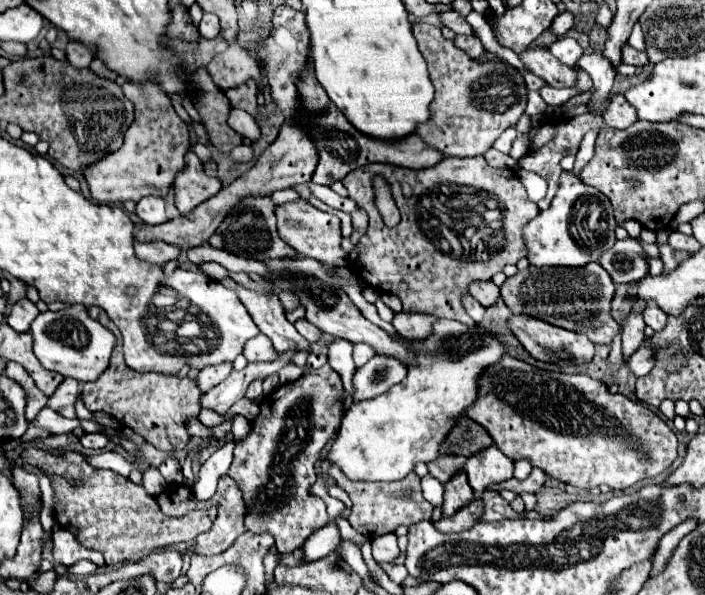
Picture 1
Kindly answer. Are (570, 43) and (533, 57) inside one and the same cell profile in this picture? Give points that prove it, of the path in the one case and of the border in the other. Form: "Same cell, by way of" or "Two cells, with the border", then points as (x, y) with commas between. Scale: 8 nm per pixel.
Two cells, with the border (548, 48), (550, 54), (558, 58), (560, 62), (563, 62), (565, 65), (575, 68)

